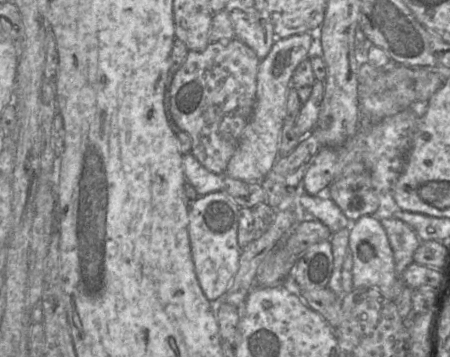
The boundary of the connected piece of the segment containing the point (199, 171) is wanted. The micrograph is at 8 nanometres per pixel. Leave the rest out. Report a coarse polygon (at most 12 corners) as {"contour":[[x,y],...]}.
{"contour":[[192,153],[183,156],[186,181],[199,197],[223,191],[223,178]]}

